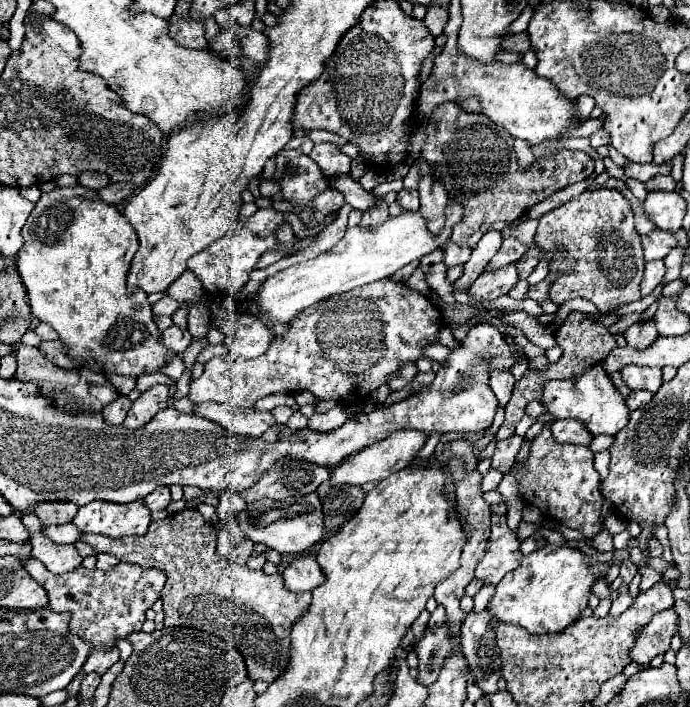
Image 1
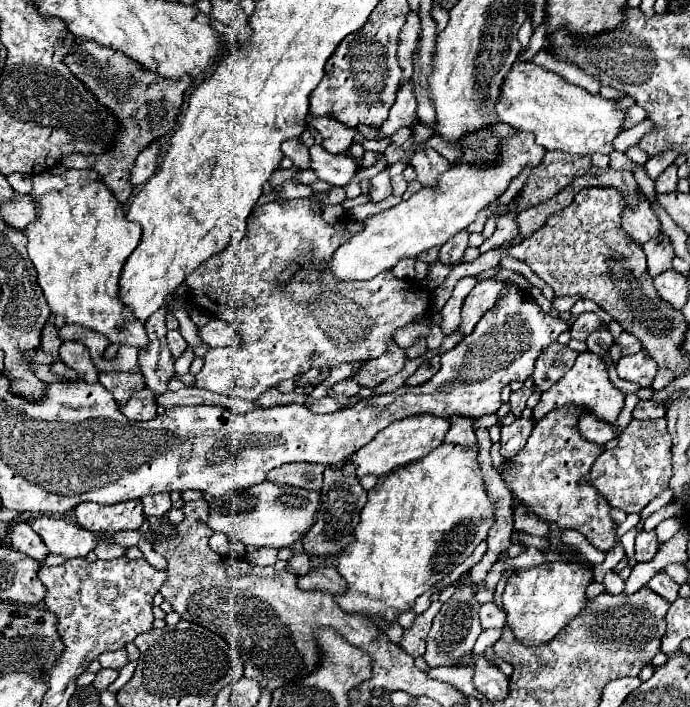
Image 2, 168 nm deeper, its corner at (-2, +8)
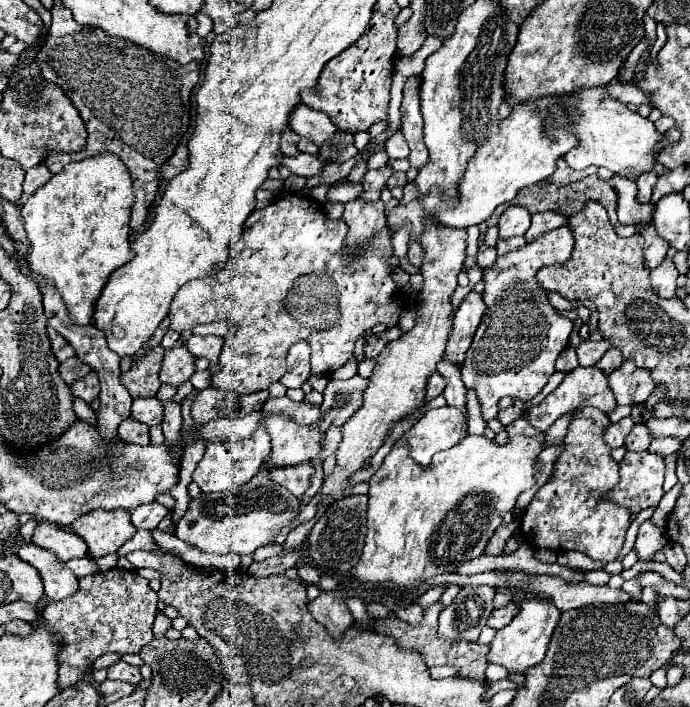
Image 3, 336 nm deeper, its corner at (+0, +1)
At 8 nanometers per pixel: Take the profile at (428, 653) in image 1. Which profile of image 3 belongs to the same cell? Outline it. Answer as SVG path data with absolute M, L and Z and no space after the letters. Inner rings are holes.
M489 585L463 587L455 601L443 609L439 615L439 635L443 639L455 641L477 641L479 631L485 627L491 615L495 589Z

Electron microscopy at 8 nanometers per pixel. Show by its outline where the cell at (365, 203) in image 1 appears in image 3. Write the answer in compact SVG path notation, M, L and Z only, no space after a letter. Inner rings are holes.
M299 153L295 157L281 157L279 167L287 167L291 173L295 175L303 175L303 177L313 177L323 169L323 163L317 159L317 155L309 155L309 153Z

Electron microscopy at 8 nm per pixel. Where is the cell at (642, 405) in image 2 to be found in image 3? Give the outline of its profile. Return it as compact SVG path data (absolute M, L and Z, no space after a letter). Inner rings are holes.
M637 423L637 427L631 429L631 433L625 439L625 449L627 451L645 451L651 443L651 435L645 427L645 423Z

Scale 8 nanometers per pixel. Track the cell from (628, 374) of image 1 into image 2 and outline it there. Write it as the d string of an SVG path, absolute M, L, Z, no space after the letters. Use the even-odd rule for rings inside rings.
M643 350L637 354L631 354L631 356L623 356L617 362L619 378L635 382L635 384L645 386L645 388L651 386L657 368L659 366L655 364L655 360L651 360L651 356L647 356L647 352L643 352Z

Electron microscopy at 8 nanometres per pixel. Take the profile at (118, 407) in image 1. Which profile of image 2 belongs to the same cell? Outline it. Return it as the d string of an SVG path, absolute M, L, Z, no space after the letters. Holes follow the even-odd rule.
M101 372L99 382L115 396L117 404L123 406L137 390L145 388L141 374L123 374L123 372Z

